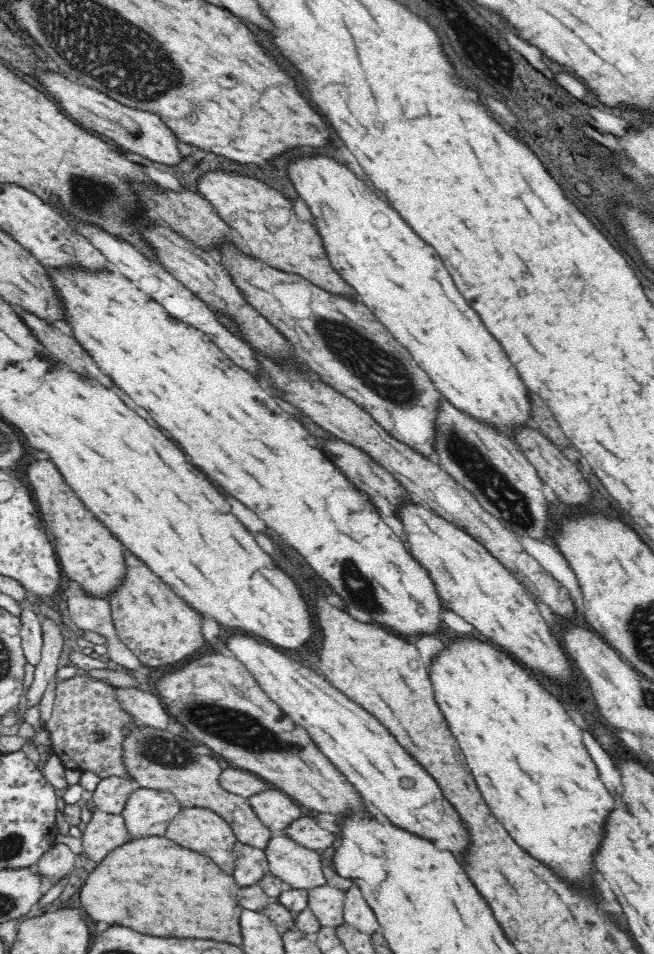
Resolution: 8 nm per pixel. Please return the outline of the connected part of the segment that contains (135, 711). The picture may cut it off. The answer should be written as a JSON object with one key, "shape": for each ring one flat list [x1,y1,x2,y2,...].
{"shape":[[112,686,112,691,114,691,114,699,120,703,122,709,139,724,147,724,164,730,172,720,164,710,164,705,158,696,152,692,144,692,138,688,117,688,114,686]]}

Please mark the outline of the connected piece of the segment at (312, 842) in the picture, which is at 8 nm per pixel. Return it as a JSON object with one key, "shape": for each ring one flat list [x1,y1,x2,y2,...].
{"shape":[[312,816,300,817,280,833,304,848,319,852,330,847,336,839,336,835,320,827]]}

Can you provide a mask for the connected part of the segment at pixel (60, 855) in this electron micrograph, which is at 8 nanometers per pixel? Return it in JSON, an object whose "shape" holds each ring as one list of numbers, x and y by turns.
{"shape":[[57,842,40,857,33,869,41,876,45,890,73,869,74,857,68,845]]}

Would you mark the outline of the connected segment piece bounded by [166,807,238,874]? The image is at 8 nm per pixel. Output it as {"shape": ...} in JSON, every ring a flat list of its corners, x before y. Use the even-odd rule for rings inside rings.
{"shape":[[196,807,182,808,181,810,182,812,171,820,170,826,168,826,168,832,166,832,166,838,174,840,176,844,180,844,184,848,190,848,190,850,196,850,196,852,206,854,208,858,212,858,214,862,218,862,218,866,224,872,232,874,236,860,233,848,238,841,232,827,222,816,210,808]]}

